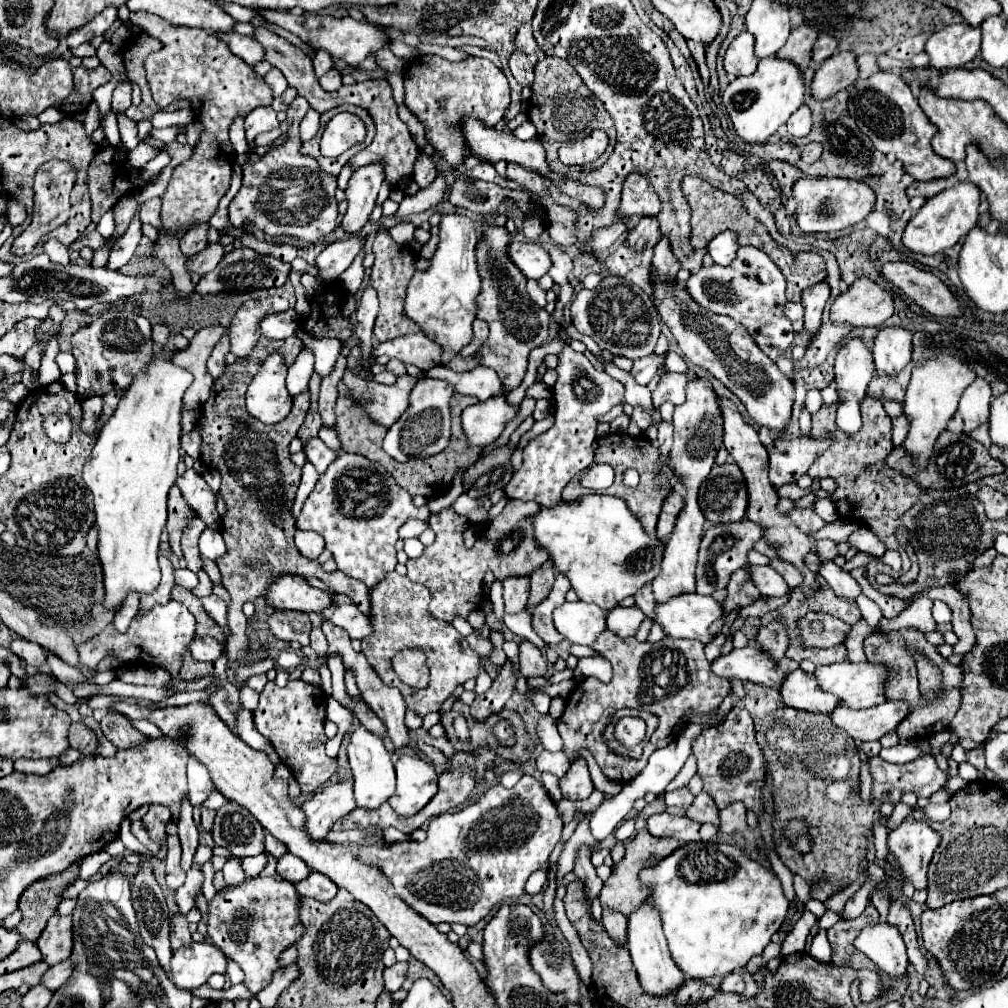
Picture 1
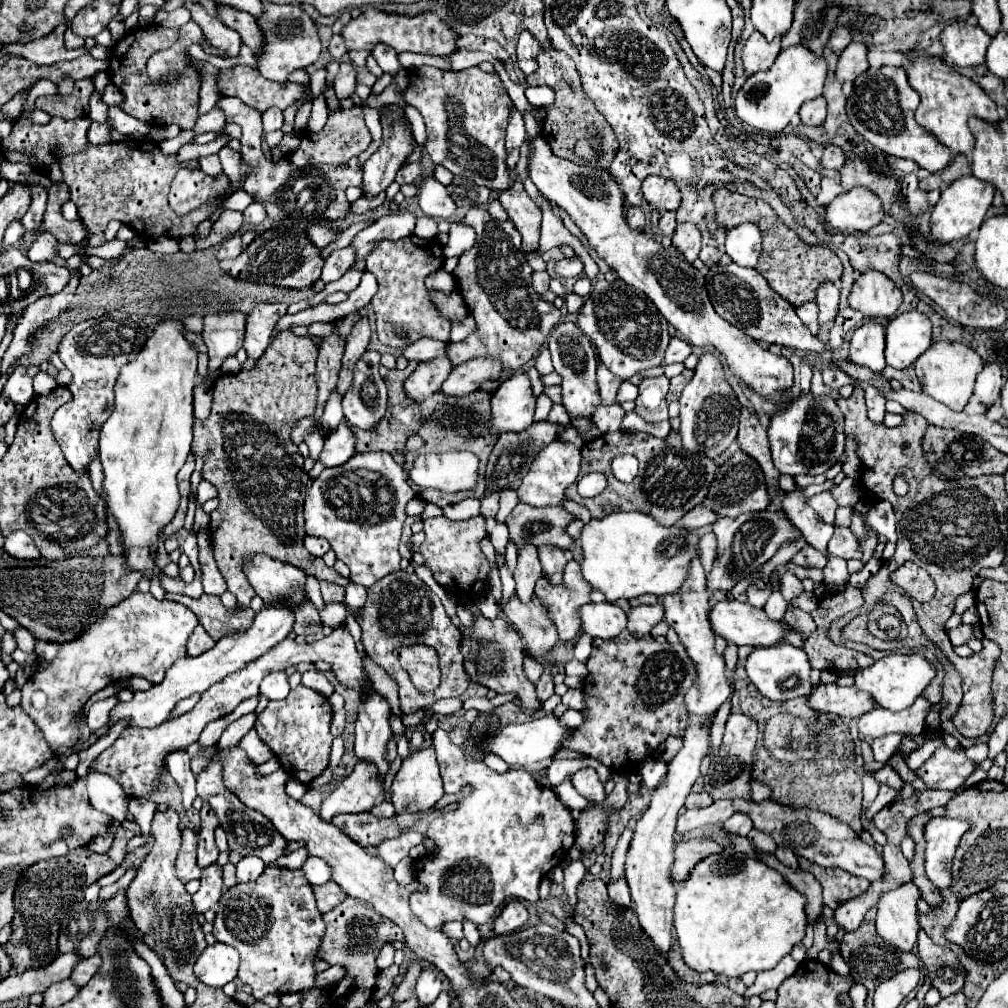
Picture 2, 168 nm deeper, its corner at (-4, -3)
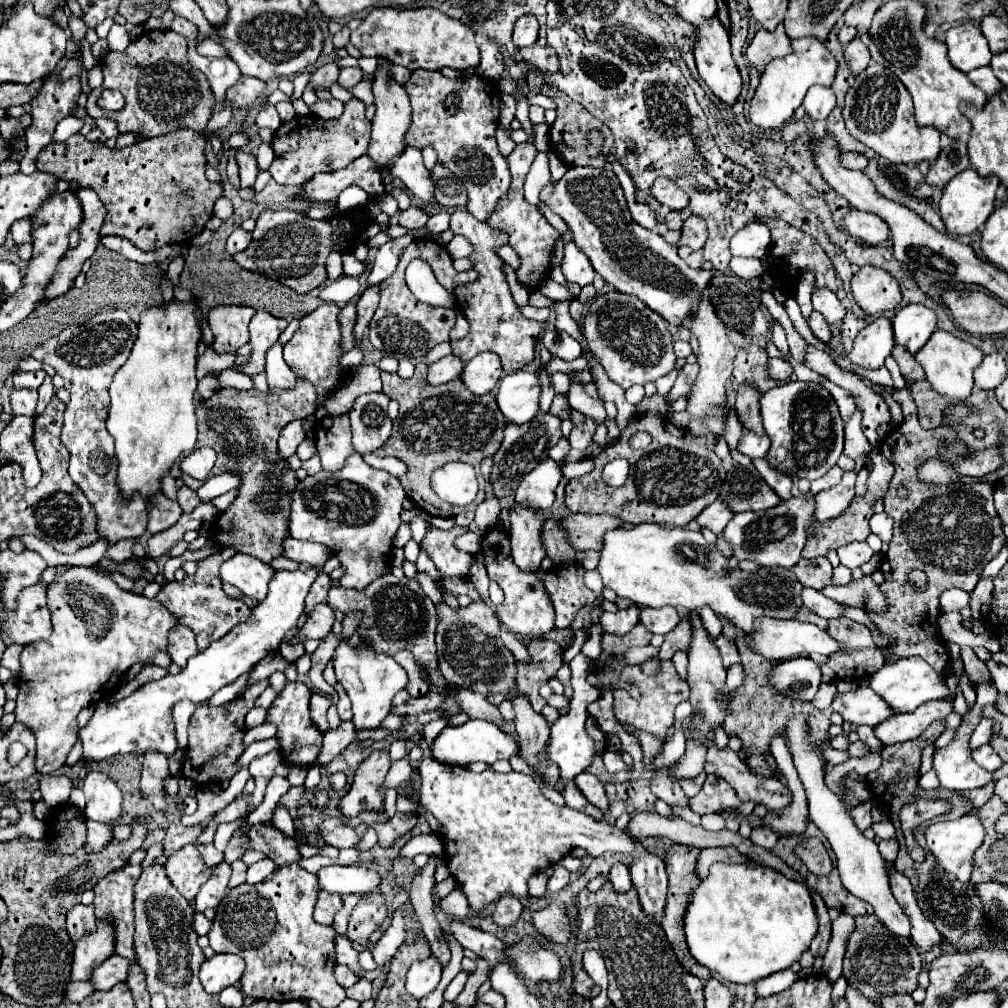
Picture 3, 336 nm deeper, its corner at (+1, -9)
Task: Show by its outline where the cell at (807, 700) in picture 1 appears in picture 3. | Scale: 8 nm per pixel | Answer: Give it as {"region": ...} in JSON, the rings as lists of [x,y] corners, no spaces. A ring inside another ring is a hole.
{"region":[[[858,687],[856,691],[838,693],[832,701],[832,711],[838,711],[844,721],[850,721],[852,725],[870,727],[876,727],[878,723],[894,715],[894,709],[870,687]]]}

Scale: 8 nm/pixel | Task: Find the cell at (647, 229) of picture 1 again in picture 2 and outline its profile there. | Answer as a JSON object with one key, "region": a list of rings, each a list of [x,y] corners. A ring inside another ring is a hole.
{"region":[[[667,211],[659,219],[659,231],[661,235],[673,235],[675,231],[675,211]]]}

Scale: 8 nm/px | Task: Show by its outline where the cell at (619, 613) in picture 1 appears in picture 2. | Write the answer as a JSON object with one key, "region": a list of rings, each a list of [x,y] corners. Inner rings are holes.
{"region":[[[643,605],[643,607],[633,607],[627,613],[627,631],[633,637],[643,637],[651,631],[655,623],[663,621],[663,607],[657,605]]]}

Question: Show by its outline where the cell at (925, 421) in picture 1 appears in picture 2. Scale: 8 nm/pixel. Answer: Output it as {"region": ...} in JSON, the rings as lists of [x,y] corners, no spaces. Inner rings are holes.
{"region":[[[939,341],[933,343],[917,361],[915,361],[915,371],[921,383],[921,393],[933,397],[935,401],[951,407],[953,411],[963,411],[967,405],[971,393],[973,393],[973,383],[977,373],[983,369],[981,357],[967,345],[955,343],[955,341]]]}

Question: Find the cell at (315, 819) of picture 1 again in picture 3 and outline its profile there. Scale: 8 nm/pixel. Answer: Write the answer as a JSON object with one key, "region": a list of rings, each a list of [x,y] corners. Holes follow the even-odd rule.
{"region":[[[374,751],[364,763],[360,763],[352,789],[342,797],[340,811],[346,817],[356,817],[364,809],[376,811],[384,807],[384,777],[390,769],[390,753],[388,751]]]}

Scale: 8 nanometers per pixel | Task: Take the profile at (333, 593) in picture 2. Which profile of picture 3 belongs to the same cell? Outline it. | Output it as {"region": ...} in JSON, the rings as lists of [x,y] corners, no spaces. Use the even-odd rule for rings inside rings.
{"region":[[[388,573],[380,579],[376,579],[374,583],[370,583],[364,591],[354,591],[354,589],[336,585],[330,589],[328,603],[338,607],[342,613],[348,613],[352,609],[362,609],[364,619],[362,619],[360,631],[366,631],[366,635],[370,635],[370,639],[374,639],[374,647],[378,647],[378,651],[386,651],[386,655],[394,655],[400,649],[408,649],[416,657],[418,665],[430,667],[430,679],[434,679],[430,693],[426,697],[412,699],[406,691],[400,691],[392,701],[390,713],[418,715],[424,711],[434,711],[438,705],[442,705],[442,701],[446,699],[446,693],[444,693],[446,689],[442,687],[442,683],[446,679],[442,679],[442,675],[438,671],[438,657],[436,657],[436,645],[434,645],[434,631],[438,625],[436,607],[424,595],[424,591],[420,589],[420,585],[414,579],[408,579],[408,577],[398,579]],[[378,597],[380,597],[380,605],[378,605]]]}

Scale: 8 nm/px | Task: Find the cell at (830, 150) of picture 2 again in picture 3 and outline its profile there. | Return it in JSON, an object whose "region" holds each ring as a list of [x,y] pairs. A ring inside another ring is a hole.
{"region":[[[844,153],[842,165],[850,167],[850,169],[864,169],[868,165],[868,157],[862,153]]]}

